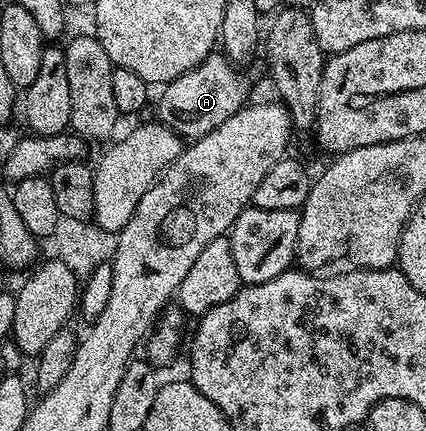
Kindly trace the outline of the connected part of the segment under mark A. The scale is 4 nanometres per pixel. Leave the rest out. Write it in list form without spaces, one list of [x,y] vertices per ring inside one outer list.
[[[211,53],[207,59],[200,61],[200,65],[196,65],[196,69],[188,69],[188,73],[176,77],[161,88],[162,96],[156,99],[157,122],[163,123],[165,127],[171,127],[186,141],[193,141],[212,133],[212,129],[216,129],[216,125],[224,125],[224,121],[228,121],[228,117],[232,117],[232,113],[236,113],[241,107],[247,106],[248,100],[251,98],[251,96],[249,97],[250,83],[238,71],[241,70],[225,55]]]

